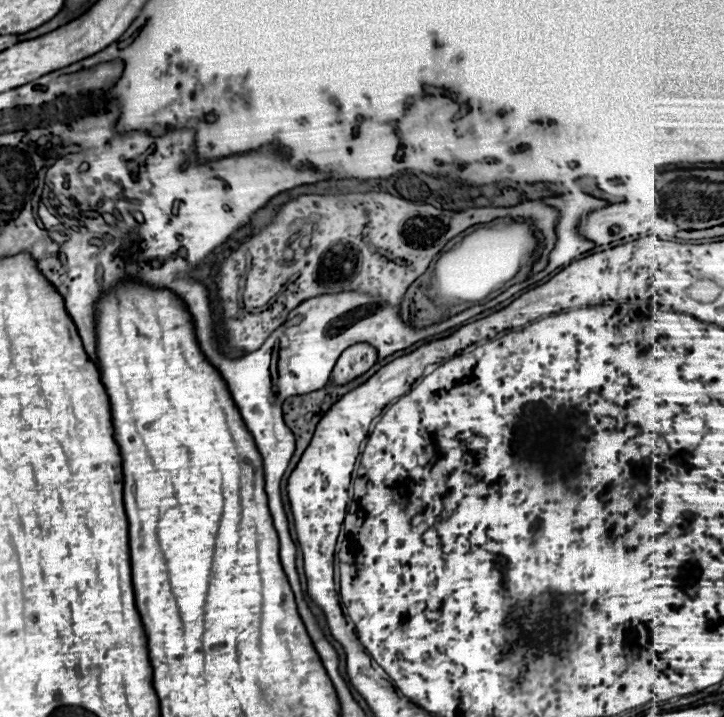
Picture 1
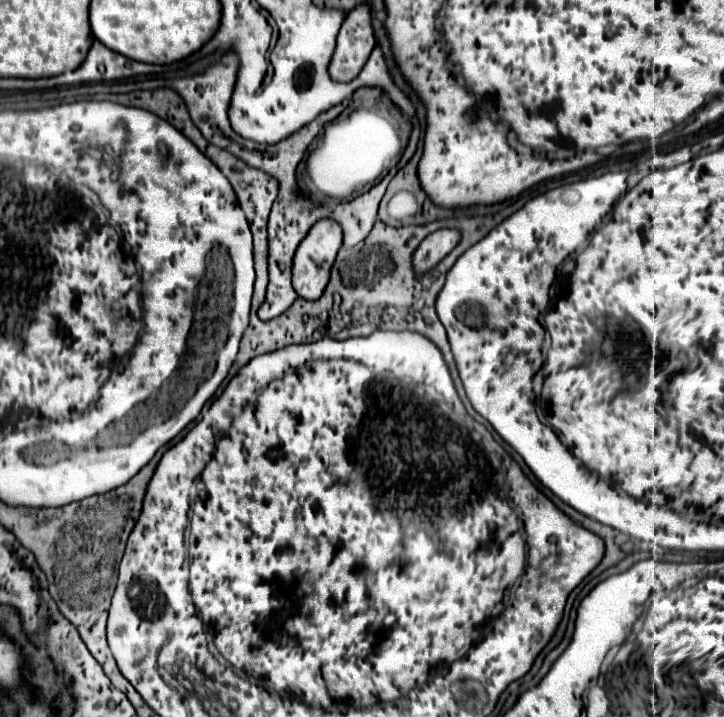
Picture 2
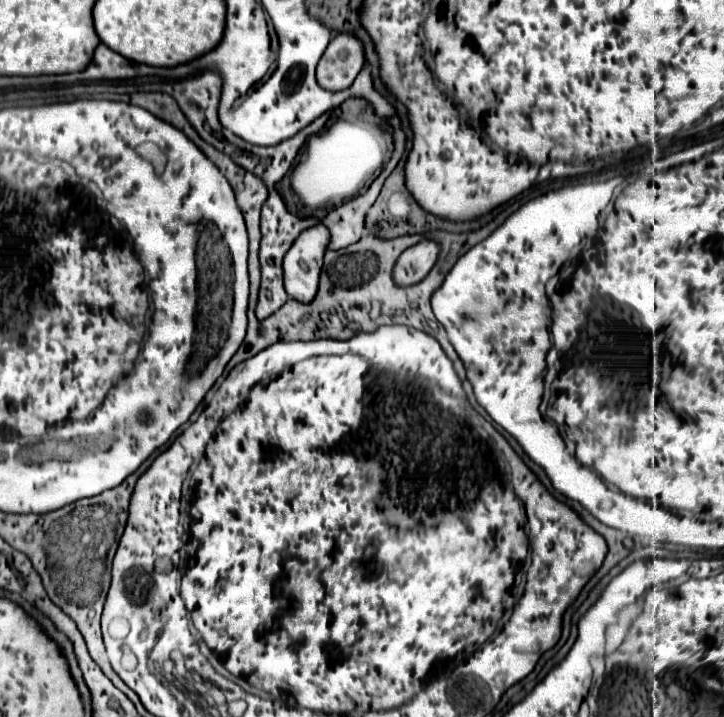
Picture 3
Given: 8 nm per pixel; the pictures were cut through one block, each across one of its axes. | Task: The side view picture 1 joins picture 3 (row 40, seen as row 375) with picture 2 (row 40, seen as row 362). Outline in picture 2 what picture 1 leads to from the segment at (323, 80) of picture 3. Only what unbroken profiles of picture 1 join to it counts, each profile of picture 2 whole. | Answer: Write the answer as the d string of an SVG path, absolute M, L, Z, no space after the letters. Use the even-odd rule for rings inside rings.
M358 6L346 16L338 32L334 56L328 68L330 78L336 82L354 80L364 68L374 46L376 40L370 26L370 10L368 6Z

